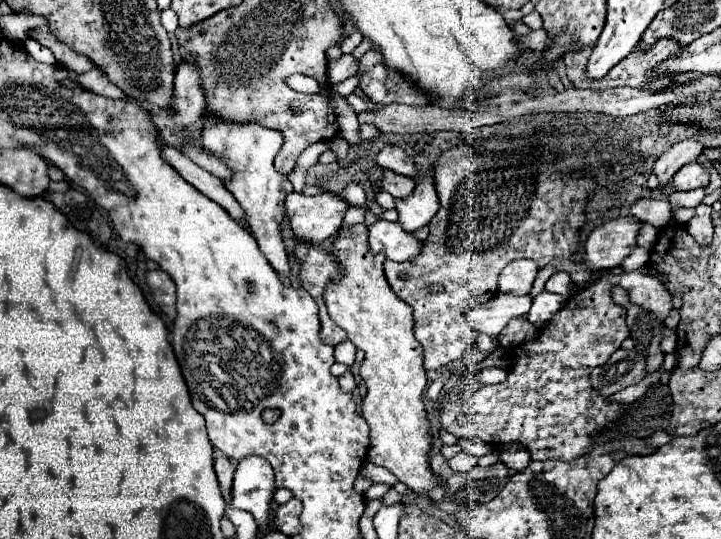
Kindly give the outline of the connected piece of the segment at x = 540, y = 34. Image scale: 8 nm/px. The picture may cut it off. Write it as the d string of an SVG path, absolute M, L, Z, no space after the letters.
M537 29L537 31L531 31L531 33L527 33L527 35L523 35L523 37L515 37L515 39L517 39L519 47L521 47L521 53L523 53L525 49L545 51L545 49L549 49L549 45L551 45L551 37L547 35L545 29Z

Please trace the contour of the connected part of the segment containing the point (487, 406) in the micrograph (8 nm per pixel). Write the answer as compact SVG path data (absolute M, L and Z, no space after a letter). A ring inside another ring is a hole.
M649 269L607 273L585 291L573 295L565 307L535 333L533 339L507 349L511 365L503 383L483 385L471 397L459 391L457 395L451 395L439 413L443 429L457 439L479 437L491 445L521 443L533 461L569 461L585 455L591 445L591 433L609 427L621 415L621 411L617 411L619 407L613 407L589 387L591 371L605 363L629 337L629 327L625 323L627 309L613 303L613 285L627 289L630 302L649 311L661 323L661 349L666 354L674 352L677 336L671 327L665 325L665 319L673 309L667 285L659 277L653 277ZM459 415L469 417L463 427L457 425Z

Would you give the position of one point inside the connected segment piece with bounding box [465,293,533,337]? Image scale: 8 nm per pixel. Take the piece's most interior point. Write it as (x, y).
(491, 317)

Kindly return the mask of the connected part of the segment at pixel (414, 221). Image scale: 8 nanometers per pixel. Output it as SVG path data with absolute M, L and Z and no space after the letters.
M433 171L423 181L417 183L413 195L397 199L399 223L407 233L425 227L435 217L437 209L439 209L439 199L433 187Z

